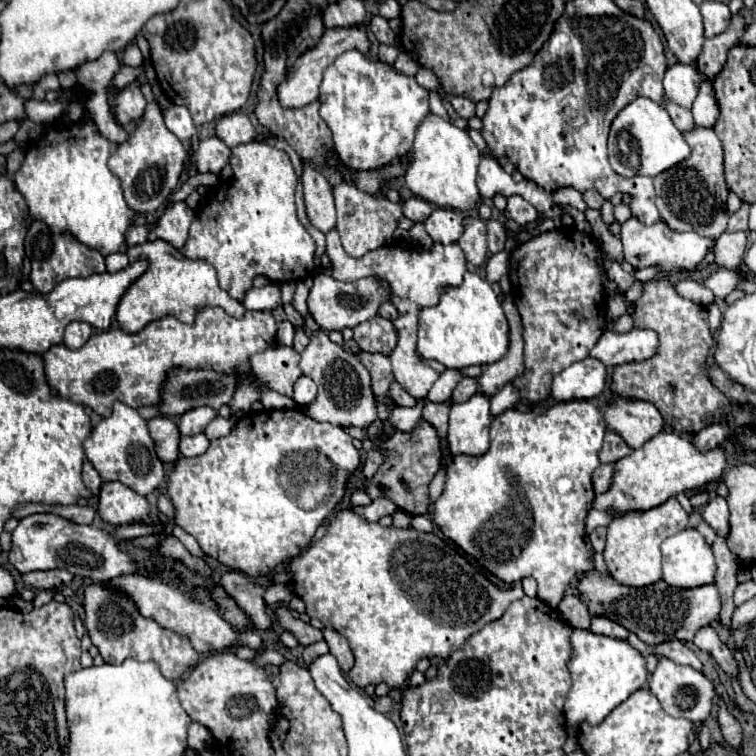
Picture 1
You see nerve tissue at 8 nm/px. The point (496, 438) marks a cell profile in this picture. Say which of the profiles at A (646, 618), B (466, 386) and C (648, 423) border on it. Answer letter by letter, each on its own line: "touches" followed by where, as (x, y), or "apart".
A: touches (585, 571)
B: apart
C: touches (604, 421)

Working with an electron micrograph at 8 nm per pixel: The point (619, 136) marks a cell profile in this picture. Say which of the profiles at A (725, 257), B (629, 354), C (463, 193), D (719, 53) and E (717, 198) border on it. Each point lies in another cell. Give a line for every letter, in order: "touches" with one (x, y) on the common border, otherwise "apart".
A: apart
B: apart
C: apart
D: apart
E: touches (682, 159)

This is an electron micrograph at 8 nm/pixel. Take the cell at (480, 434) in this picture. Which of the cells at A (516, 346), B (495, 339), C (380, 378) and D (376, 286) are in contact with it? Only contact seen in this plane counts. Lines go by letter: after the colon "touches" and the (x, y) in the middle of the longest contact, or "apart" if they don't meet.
A: touches (484, 392)
B: apart
C: apart
D: apart

